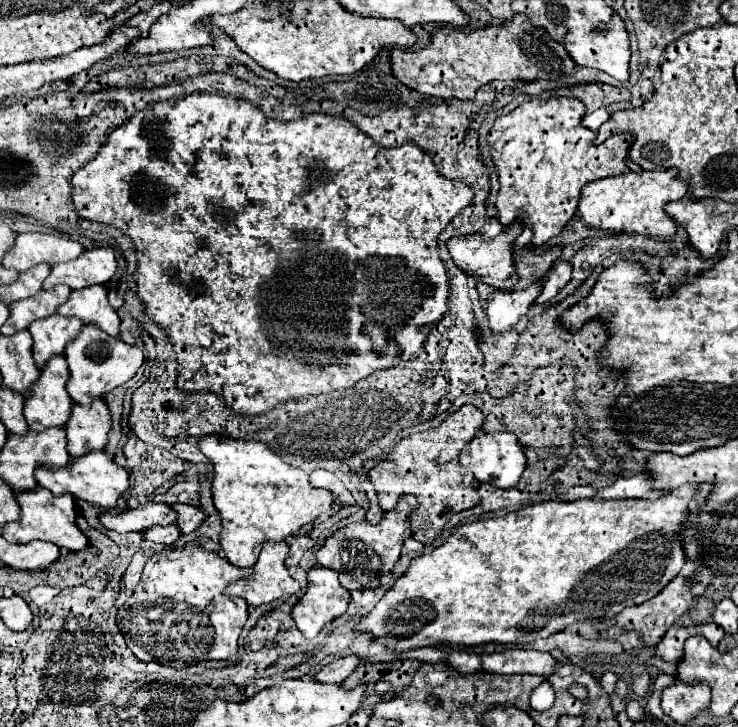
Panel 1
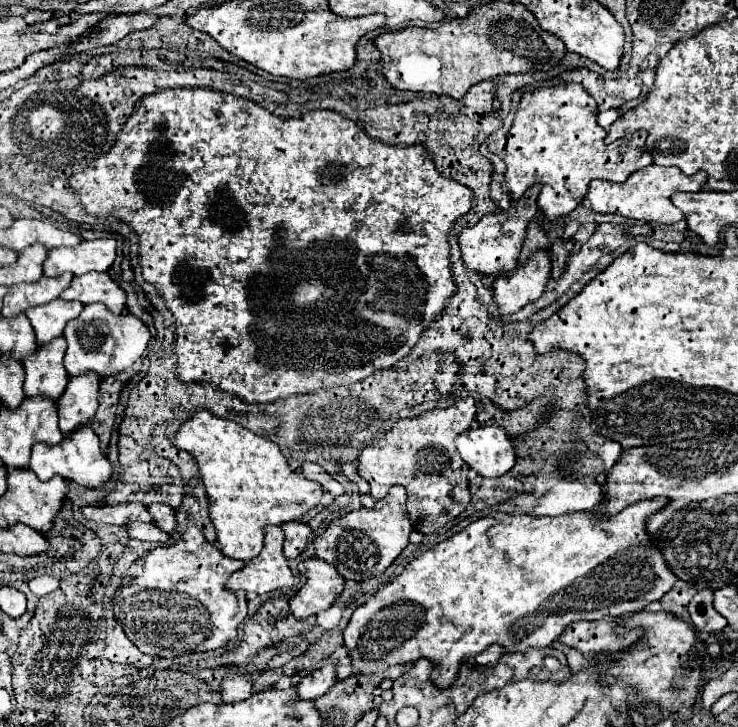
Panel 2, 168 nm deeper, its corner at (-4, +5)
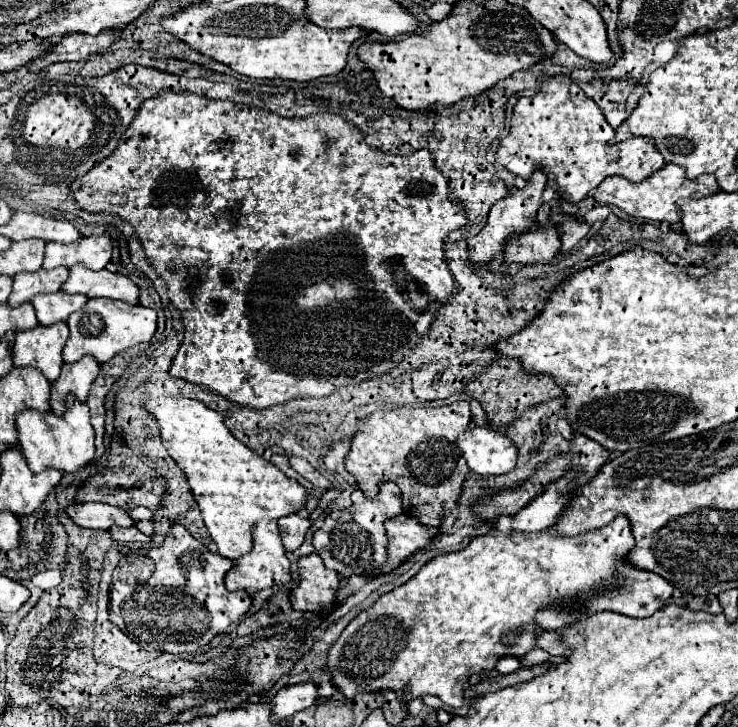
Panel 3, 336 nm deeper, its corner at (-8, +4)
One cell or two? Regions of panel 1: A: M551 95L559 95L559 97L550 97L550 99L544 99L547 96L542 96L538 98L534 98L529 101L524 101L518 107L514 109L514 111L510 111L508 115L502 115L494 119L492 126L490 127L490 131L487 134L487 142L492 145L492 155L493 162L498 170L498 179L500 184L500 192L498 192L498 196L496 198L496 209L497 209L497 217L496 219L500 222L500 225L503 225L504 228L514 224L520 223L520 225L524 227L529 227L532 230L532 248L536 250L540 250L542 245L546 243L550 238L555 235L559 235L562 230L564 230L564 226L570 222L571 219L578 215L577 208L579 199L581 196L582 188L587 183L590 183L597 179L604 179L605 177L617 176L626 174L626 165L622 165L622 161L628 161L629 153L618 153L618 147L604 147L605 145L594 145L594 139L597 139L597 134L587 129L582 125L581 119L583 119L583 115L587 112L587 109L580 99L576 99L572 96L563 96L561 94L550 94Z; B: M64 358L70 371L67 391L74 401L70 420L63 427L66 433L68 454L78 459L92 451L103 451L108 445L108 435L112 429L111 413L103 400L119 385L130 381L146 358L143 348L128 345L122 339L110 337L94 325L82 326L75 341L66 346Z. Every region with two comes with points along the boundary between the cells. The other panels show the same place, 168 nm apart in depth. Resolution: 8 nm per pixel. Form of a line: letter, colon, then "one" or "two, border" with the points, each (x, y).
A: one
B: two, border (102, 399), (95, 399), (86, 405), (74, 403)

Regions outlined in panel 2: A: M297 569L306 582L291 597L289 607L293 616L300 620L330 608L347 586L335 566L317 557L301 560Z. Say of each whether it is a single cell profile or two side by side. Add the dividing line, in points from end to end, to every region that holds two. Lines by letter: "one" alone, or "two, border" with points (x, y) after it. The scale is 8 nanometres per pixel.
A: one

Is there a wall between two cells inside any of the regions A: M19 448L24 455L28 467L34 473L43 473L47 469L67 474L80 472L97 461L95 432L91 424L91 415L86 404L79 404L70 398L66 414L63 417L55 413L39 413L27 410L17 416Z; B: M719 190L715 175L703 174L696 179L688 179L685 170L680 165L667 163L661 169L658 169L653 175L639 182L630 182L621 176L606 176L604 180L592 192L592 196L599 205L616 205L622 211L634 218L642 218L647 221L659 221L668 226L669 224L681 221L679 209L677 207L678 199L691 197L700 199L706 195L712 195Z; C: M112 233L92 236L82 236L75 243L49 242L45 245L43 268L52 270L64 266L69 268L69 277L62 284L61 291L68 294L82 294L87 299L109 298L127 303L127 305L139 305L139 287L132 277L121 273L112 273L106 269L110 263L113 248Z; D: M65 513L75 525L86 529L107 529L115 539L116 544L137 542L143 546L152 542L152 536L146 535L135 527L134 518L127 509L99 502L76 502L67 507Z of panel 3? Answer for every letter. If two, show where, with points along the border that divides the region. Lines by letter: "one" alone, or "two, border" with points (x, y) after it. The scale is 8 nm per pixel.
A: one
B: one
C: two, border (69, 268), (79, 263), (93, 270), (105, 268)
D: two, border (134, 526), (114, 524), (108, 529)

